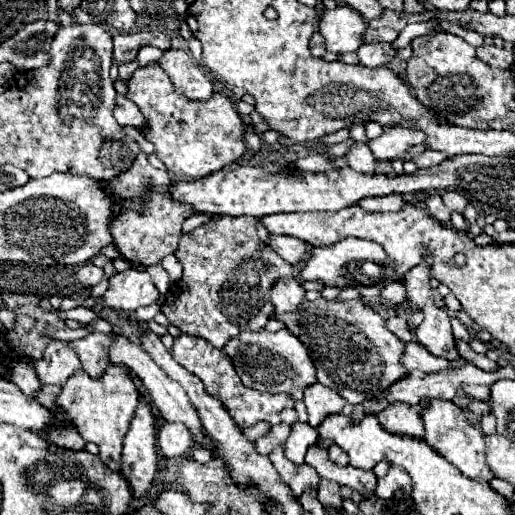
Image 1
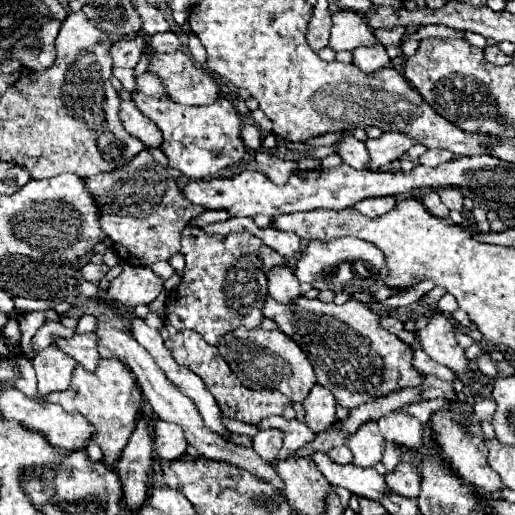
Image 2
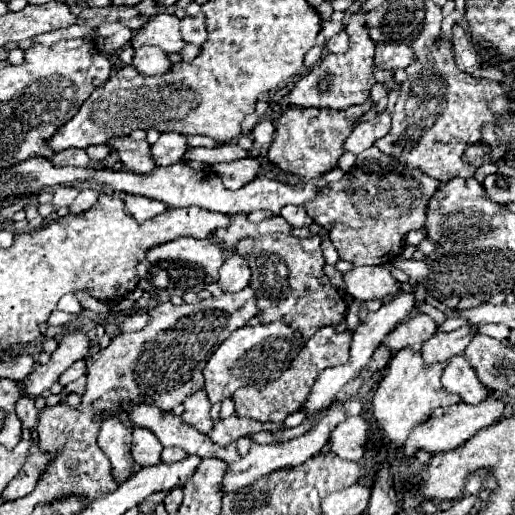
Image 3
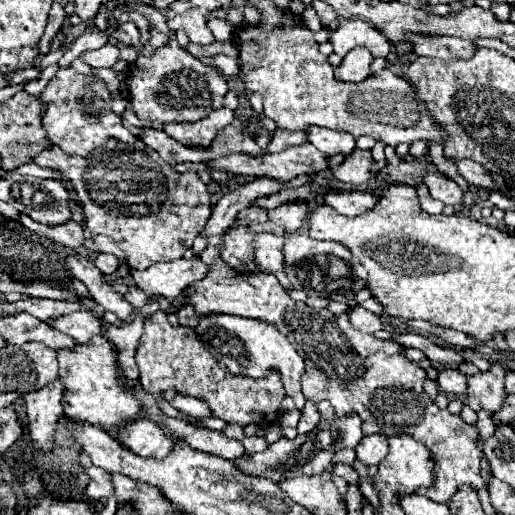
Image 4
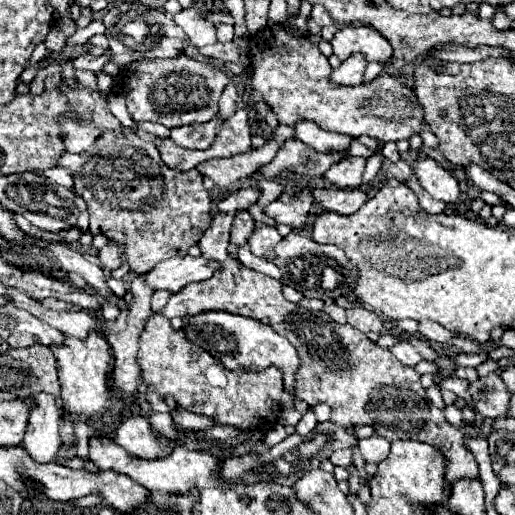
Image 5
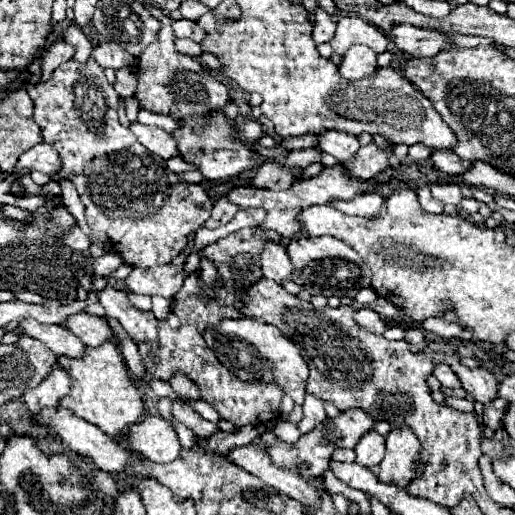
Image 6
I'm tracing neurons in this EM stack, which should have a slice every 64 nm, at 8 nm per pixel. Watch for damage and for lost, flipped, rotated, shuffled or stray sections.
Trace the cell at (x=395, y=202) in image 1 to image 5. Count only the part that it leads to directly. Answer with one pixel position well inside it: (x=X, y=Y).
(x=345, y=202)

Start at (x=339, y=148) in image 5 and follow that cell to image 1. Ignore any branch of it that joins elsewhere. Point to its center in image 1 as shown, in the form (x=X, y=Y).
(x=359, y=158)

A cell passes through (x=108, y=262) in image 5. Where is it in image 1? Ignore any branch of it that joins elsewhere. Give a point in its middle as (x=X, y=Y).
(x=90, y=275)

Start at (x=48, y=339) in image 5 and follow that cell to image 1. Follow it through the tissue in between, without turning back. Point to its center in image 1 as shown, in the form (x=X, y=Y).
(x=90, y=350)

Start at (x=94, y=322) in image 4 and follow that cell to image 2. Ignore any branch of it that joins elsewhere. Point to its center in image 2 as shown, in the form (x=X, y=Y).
(x=169, y=403)

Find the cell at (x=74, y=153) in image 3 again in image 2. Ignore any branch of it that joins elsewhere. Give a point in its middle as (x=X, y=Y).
(x=433, y=158)

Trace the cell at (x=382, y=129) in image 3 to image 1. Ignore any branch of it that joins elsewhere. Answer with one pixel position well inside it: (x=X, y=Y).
(x=127, y=115)

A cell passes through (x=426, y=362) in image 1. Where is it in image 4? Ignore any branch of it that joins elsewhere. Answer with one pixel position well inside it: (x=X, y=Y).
(x=451, y=381)

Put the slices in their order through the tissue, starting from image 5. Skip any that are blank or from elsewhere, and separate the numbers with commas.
5, 4, 6, 3, 2, 1

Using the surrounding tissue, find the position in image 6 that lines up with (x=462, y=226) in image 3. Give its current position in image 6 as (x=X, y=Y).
(x=52, y=226)

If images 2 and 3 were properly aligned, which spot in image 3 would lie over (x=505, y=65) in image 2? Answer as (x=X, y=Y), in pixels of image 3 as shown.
(x=9, y=65)

